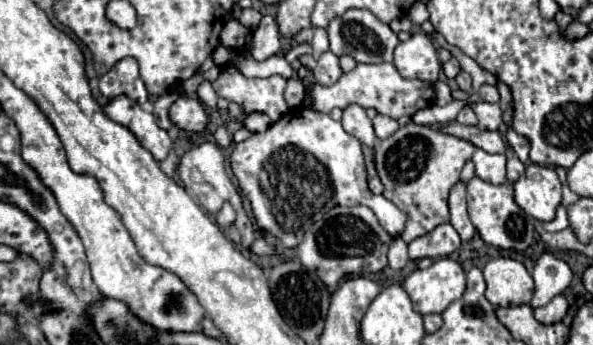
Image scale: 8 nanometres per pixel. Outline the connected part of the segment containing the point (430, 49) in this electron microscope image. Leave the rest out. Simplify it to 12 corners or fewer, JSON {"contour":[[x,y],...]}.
{"contour":[[424,32],[394,50],[404,78],[436,82],[438,52]]}

